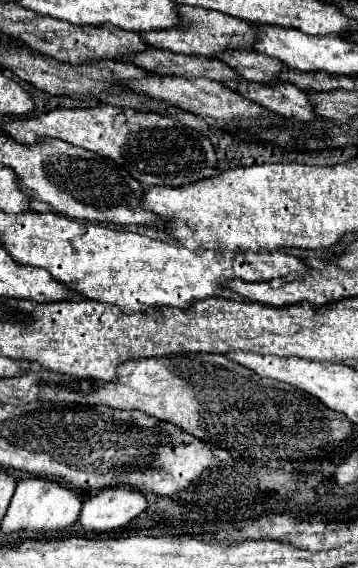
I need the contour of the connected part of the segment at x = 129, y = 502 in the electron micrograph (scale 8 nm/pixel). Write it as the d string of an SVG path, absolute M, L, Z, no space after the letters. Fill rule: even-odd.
M109 487L83 503L79 523L91 531L109 531L127 525L145 507L147 499L141 491Z

